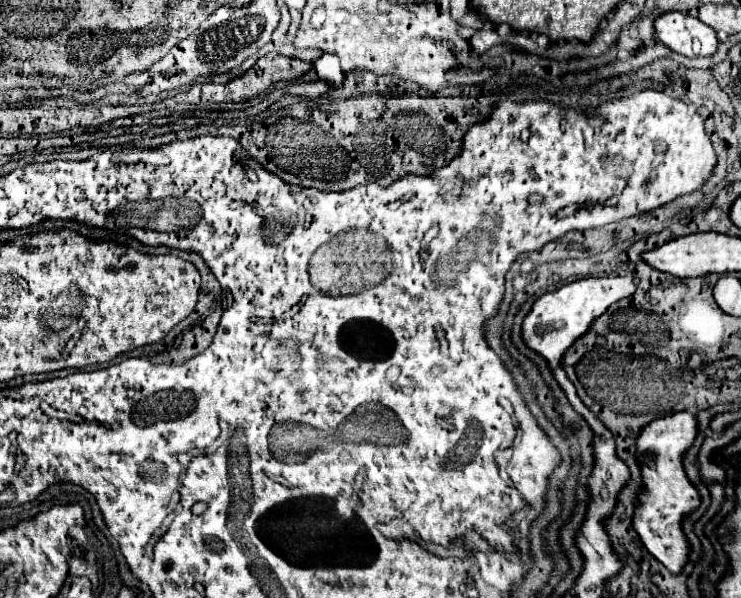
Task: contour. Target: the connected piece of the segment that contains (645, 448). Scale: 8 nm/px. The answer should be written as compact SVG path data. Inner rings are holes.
M675 413L675 415L667 415L667 417L661 417L661 419L655 419L651 423L647 423L637 439L635 439L635 459L639 463L639 469L641 469L641 483L643 483L643 489L637 493L637 505L635 505L635 511L633 511L633 517L631 517L631 527L633 531L637 533L637 537L641 539L641 543L645 545L645 549L657 559L661 561L671 573L679 573L681 567L685 565L685 559L687 559L687 553L689 553L689 545L687 545L687 539L683 537L683 531L681 531L681 519L691 513L693 509L699 507L699 495L697 495L697 489L689 483L683 467L681 467L681 455L689 449L689 445L693 443L697 435L697 421L693 415L689 413Z

